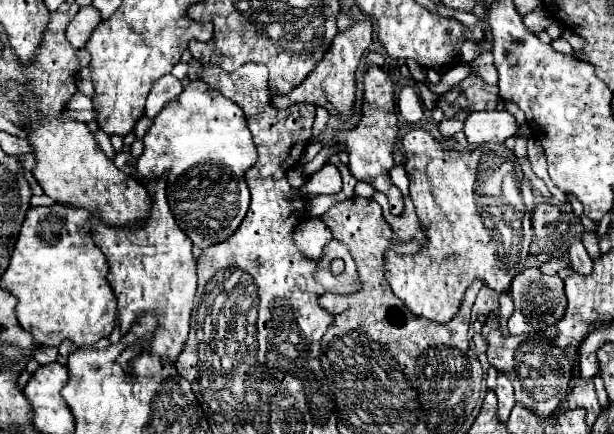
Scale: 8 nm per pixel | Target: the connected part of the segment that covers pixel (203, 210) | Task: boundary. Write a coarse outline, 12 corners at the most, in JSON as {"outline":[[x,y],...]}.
{"outline":[[192,80],[134,176],[168,172],[194,246],[240,226],[256,148],[242,108]]}

